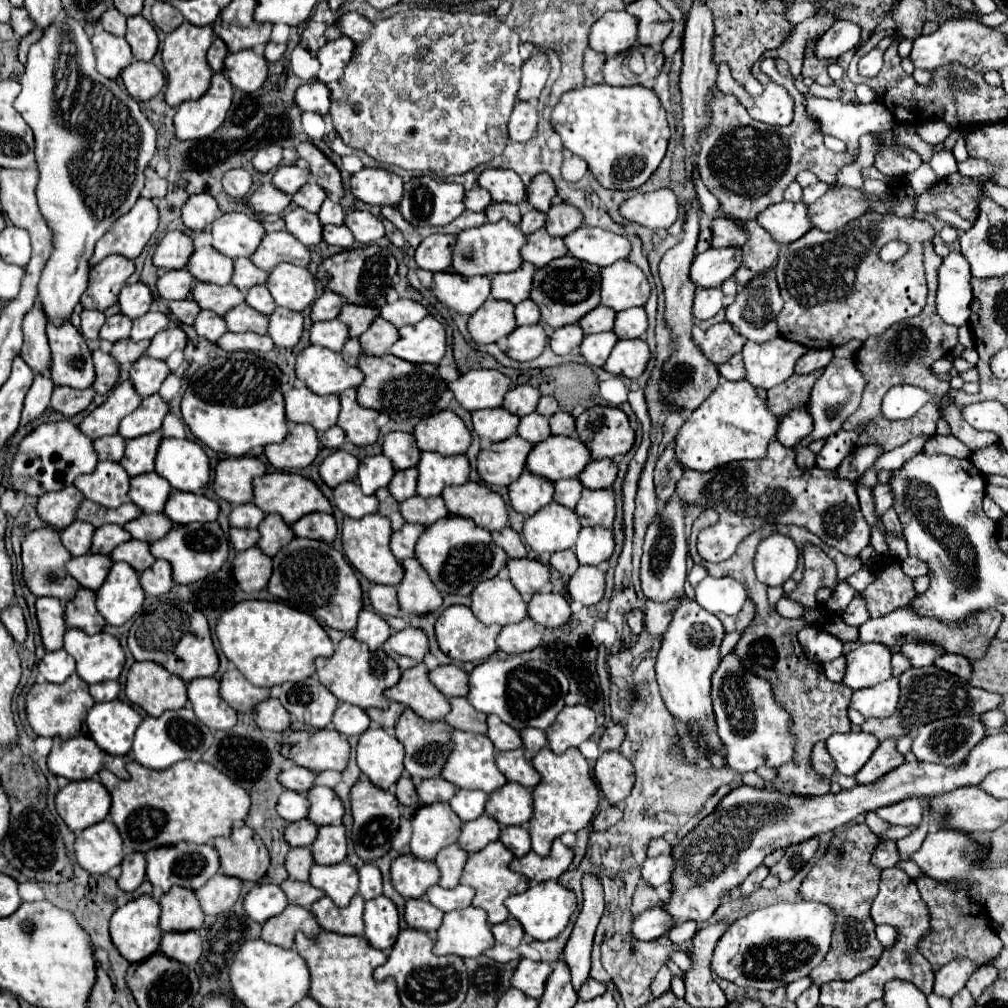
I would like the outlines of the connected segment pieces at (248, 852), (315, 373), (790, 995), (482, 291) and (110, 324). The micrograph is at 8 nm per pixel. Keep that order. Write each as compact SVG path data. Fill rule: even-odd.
M235 826L231 836L215 838L221 872L239 880L259 882L269 868L269 852L261 836L249 826Z
M307 346L297 354L295 376L315 394L341 394L347 388L357 388L363 382L357 366L347 366L339 352Z
M801 978L801 980L791 982L791 986L787 986L787 1000L789 1000L789 1002L795 1002L797 996L799 996L805 988L809 988L809 986L811 986L811 980L809 980L809 978Z
M435 272L429 290L447 308L471 316L489 298L491 282L487 276L463 278L455 272Z
M115 314L115 316L107 318L107 322L103 324L103 328L99 332L99 338L115 344L119 340L129 338L129 332L131 332L131 320L123 318L123 314Z

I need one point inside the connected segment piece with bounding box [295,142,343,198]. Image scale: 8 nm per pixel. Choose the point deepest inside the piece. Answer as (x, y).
(323, 171)

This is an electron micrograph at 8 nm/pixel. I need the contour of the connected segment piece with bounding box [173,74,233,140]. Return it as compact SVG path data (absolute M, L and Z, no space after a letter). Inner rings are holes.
M213 74L209 90L195 102L183 102L177 106L173 118L175 138L195 140L213 134L225 120L233 100L233 88L223 74Z

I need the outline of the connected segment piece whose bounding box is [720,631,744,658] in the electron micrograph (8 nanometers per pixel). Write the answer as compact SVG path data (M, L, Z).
M733 631L730 633L725 633L725 636L722 640L721 646L720 646L720 654L722 655L721 658L723 658L725 655L730 653L733 648L735 648L737 642L739 641L739 638L741 638L741 634L743 634L744 631Z

